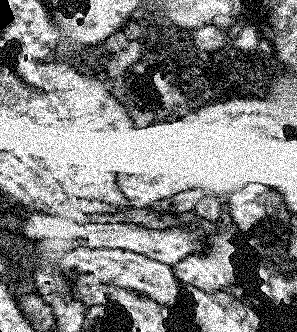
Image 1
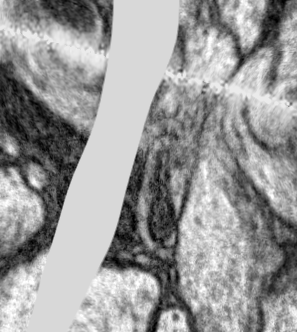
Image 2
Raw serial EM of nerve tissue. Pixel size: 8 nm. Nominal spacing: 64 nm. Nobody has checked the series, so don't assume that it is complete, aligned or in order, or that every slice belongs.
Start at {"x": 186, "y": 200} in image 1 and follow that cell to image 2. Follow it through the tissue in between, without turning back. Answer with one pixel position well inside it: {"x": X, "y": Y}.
{"x": 158, "y": 128}

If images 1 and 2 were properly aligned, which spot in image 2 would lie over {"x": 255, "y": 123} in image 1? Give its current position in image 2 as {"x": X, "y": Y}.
{"x": 49, "y": 80}

